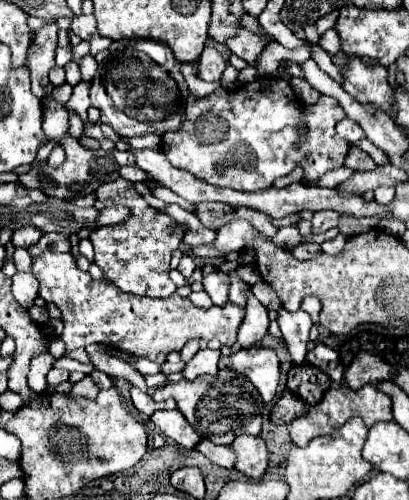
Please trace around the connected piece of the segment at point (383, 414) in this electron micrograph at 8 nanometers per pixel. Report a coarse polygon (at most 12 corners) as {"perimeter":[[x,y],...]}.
{"perimeter":[[375,385],[331,387],[291,423],[305,447],[351,417],[367,427],[393,421],[391,401]]}

